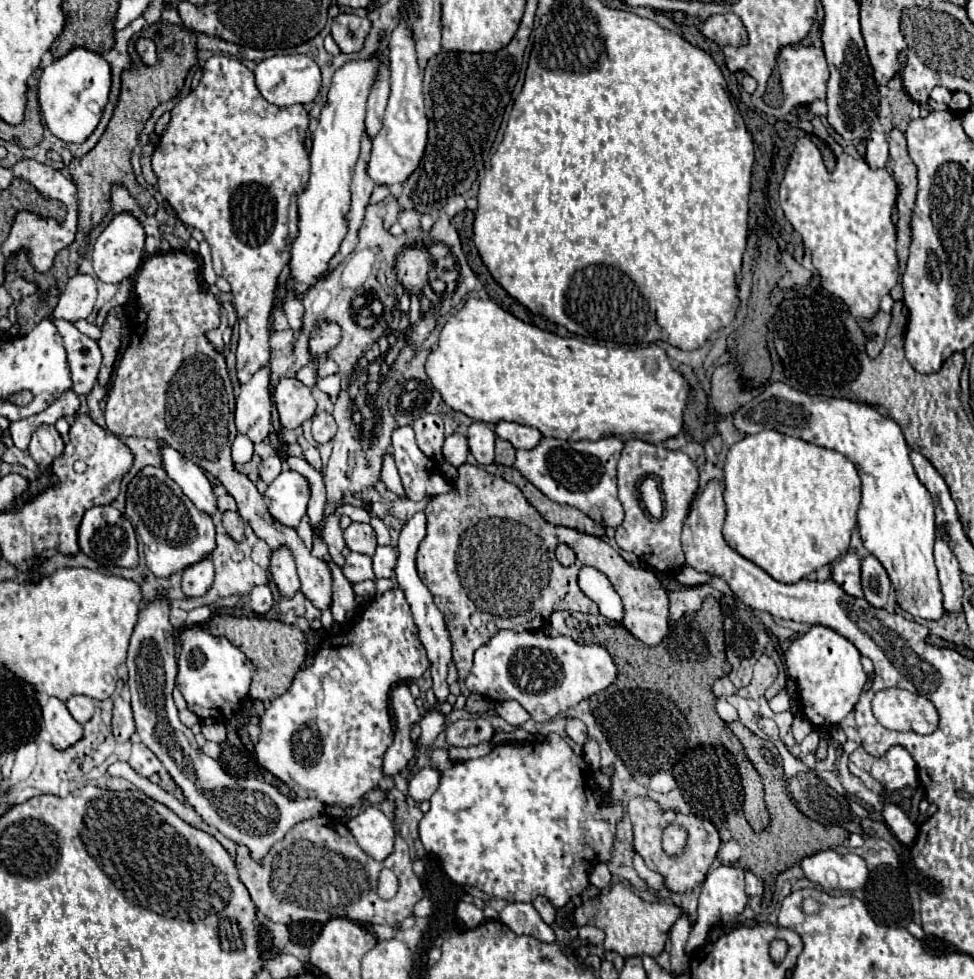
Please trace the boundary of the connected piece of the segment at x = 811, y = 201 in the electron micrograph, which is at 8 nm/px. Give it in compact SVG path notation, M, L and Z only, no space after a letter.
M808 137L798 139L780 183L780 207L792 227L802 235L804 247L810 249L812 263L822 277L822 287L840 297L856 319L872 317L878 311L880 297L890 293L900 275L896 259L896 227L892 223L894 201L896 185L886 169L872 171L864 161L852 159L844 153L836 159L836 169L828 173L816 145Z

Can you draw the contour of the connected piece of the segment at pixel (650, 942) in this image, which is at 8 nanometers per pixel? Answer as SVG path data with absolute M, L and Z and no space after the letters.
M616 883L610 891L582 903L576 911L574 911L574 919L576 925L594 925L598 929L602 929L606 933L604 939L604 947L608 951L616 951L620 953L624 959L626 957L636 957L636 955L650 955L650 957L658 957L664 951L668 933L672 929L672 925L688 913L676 905L676 903L650 903L644 901L642 897L638 897L636 893L632 893L630 889L626 889L622 883Z

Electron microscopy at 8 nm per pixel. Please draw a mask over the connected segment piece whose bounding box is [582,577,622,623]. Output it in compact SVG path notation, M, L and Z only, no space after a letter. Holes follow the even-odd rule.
M602 577L602 579L596 579L594 583L584 581L582 589L584 589L584 593L590 591L588 597L592 597L592 601L598 605L598 609L604 617L608 617L610 621L616 621L616 623L622 621L622 601L620 601L618 593L612 589L608 579ZM588 585L590 585L590 589L588 589Z

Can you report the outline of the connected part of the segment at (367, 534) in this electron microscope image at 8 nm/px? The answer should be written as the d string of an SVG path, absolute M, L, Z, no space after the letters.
M352 523L348 529L344 529L344 541L350 551L364 553L368 557L374 555L376 535L374 535L372 527L366 523Z

